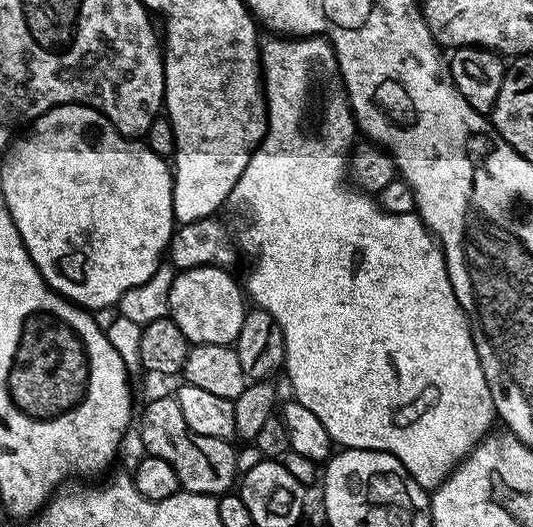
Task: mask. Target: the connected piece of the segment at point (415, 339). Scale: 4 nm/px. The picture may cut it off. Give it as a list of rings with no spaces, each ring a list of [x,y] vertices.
[[[311,36],[308,38],[269,38],[273,40],[264,41],[263,51],[261,54],[261,62],[263,65],[263,87],[265,89],[265,107],[269,109],[269,131],[265,133],[265,139],[261,141],[259,147],[251,154],[251,158],[247,162],[247,170],[243,170],[243,174],[239,178],[239,182],[235,182],[235,190],[231,190],[227,201],[228,207],[234,208],[241,215],[241,240],[239,236],[239,248],[242,253],[245,252],[249,256],[253,256],[257,252],[257,257],[253,260],[253,269],[249,272],[249,288],[247,284],[247,296],[256,307],[267,310],[267,314],[271,314],[271,318],[275,318],[275,322],[279,322],[279,326],[285,335],[285,362],[283,365],[284,371],[289,371],[289,384],[293,387],[296,403],[307,406],[307,410],[311,410],[311,414],[315,414],[315,418],[319,418],[319,422],[323,422],[323,426],[327,430],[327,434],[332,438],[334,445],[341,448],[370,448],[376,452],[386,452],[395,458],[399,458],[399,462],[403,462],[405,469],[411,474],[411,478],[415,478],[415,482],[419,482],[419,486],[426,490],[438,488],[445,481],[446,476],[473,451],[473,448],[480,440],[485,439],[490,435],[491,429],[495,424],[495,413],[493,411],[493,399],[491,398],[491,390],[487,390],[487,378],[483,374],[483,366],[479,362],[479,354],[475,350],[475,342],[473,341],[473,331],[469,328],[469,320],[465,317],[465,311],[459,306],[459,302],[455,298],[455,290],[451,286],[451,278],[449,271],[445,265],[445,253],[441,251],[440,244],[437,243],[434,235],[430,232],[428,226],[422,221],[421,217],[416,212],[411,214],[391,214],[385,212],[380,203],[372,195],[366,195],[364,192],[358,191],[347,179],[347,161],[351,155],[351,145],[355,138],[353,135],[358,135],[359,129],[357,122],[353,118],[353,109],[349,107],[348,95],[340,87],[333,88],[329,92],[329,97],[325,100],[325,105],[321,108],[321,125],[314,132],[309,132],[309,128],[305,125],[305,115],[309,112],[309,91],[316,86],[317,80],[325,80],[328,76],[336,77],[339,69],[337,67],[337,55],[333,53],[333,46],[328,40],[319,37]]]

